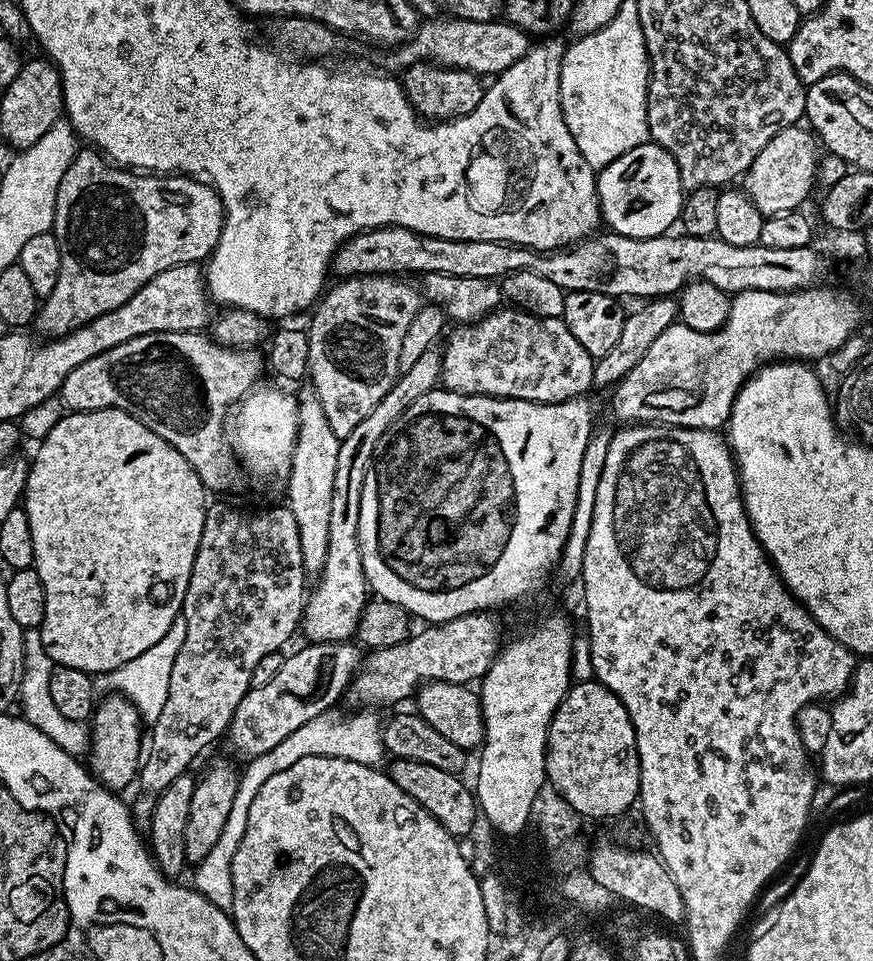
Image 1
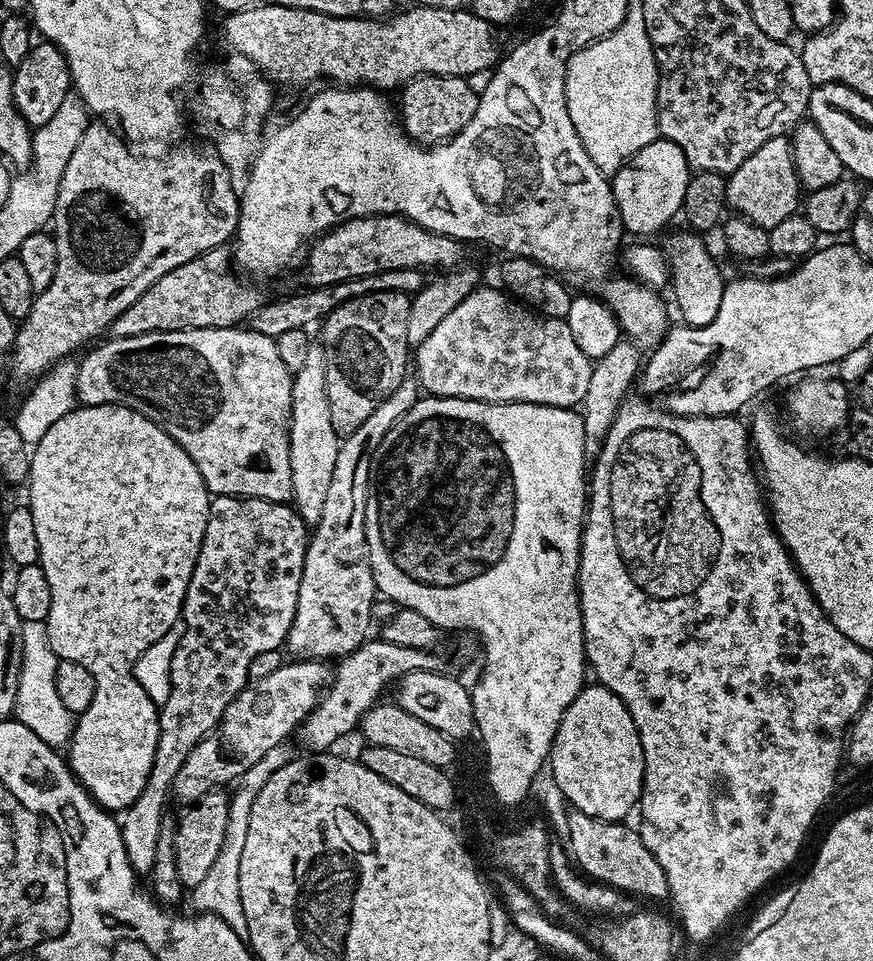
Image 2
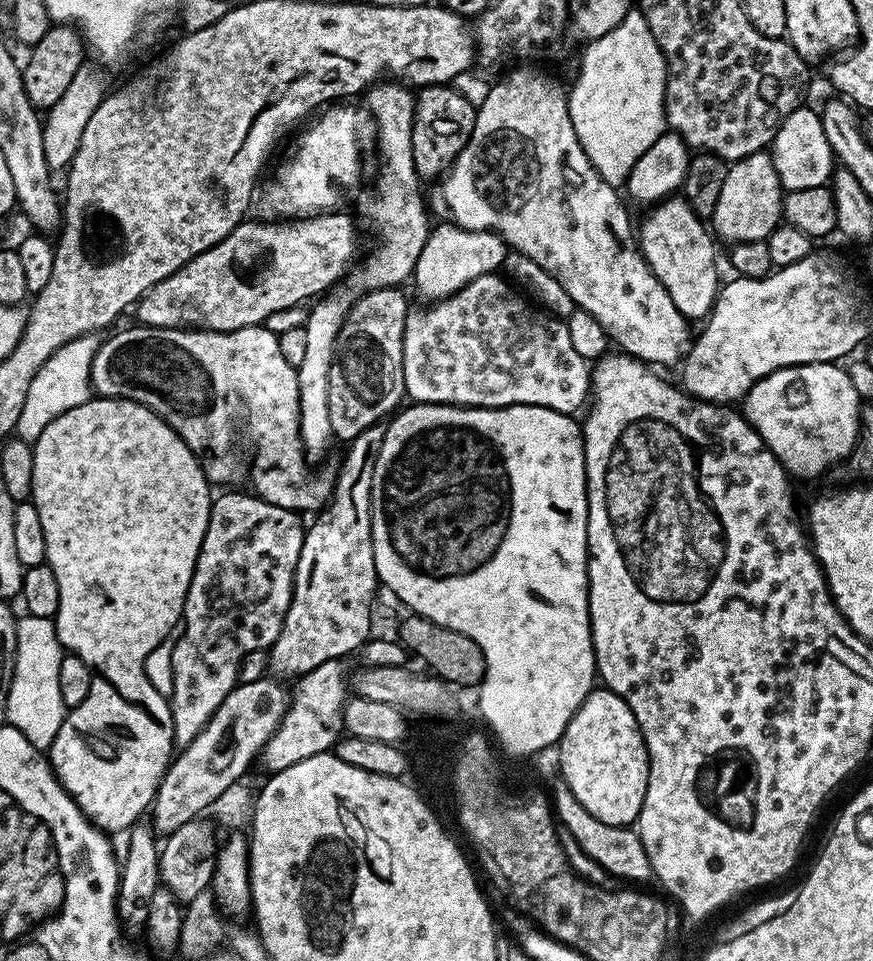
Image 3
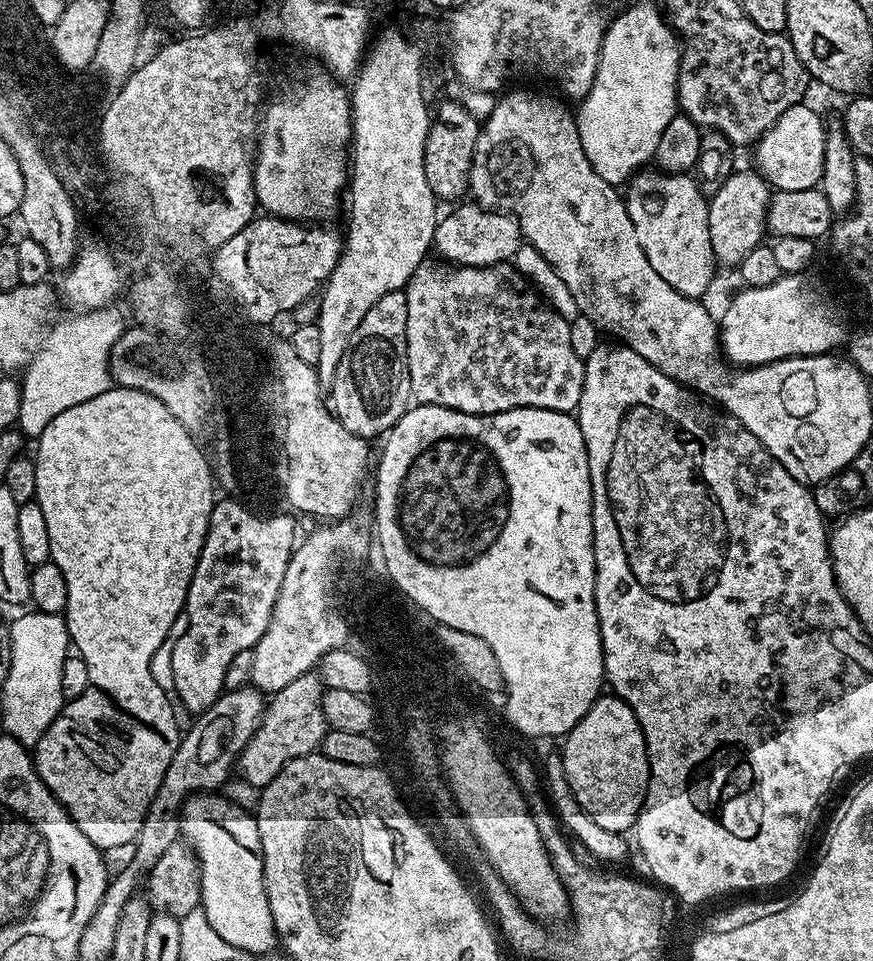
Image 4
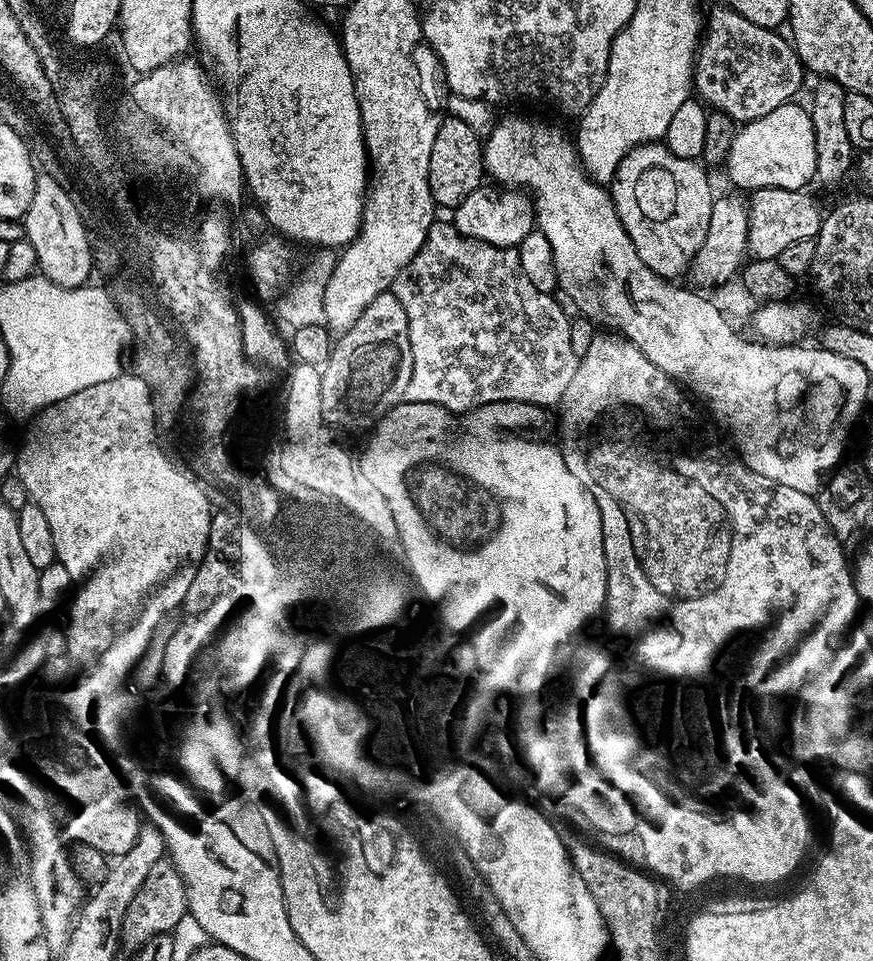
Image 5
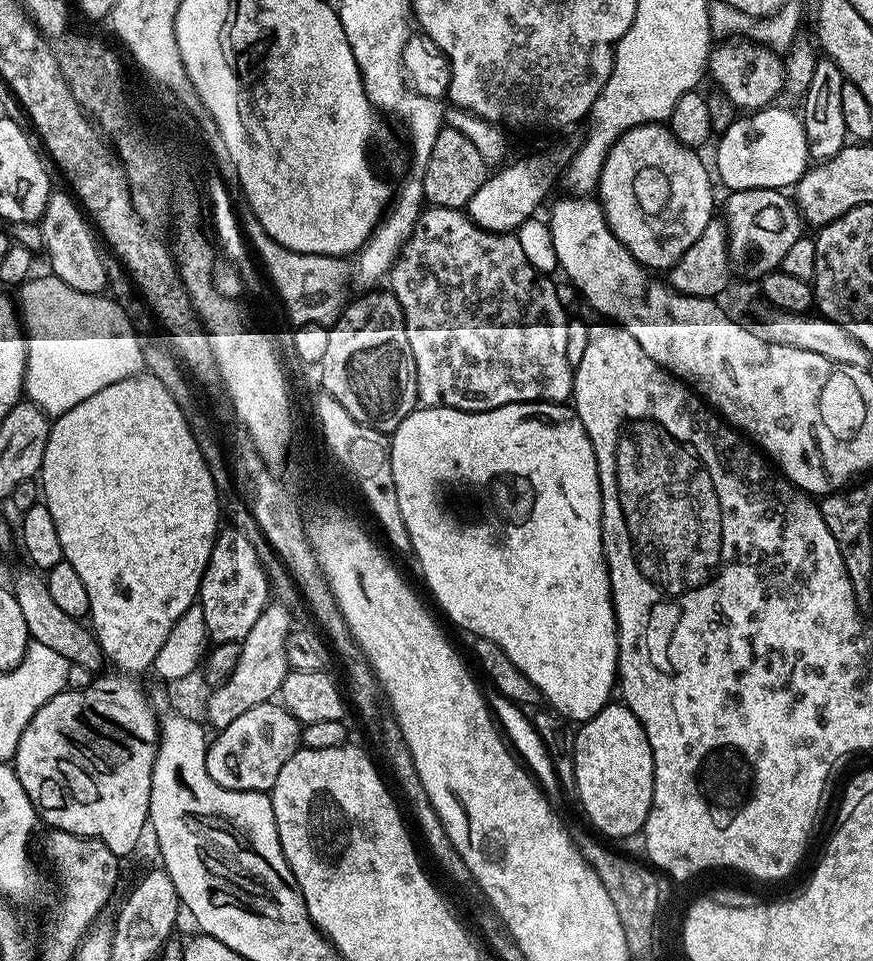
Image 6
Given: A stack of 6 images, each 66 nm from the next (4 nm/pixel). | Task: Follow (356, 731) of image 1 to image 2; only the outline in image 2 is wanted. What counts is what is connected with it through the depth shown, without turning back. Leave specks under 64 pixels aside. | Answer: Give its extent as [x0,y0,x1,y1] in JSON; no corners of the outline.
[190,743,290,918]

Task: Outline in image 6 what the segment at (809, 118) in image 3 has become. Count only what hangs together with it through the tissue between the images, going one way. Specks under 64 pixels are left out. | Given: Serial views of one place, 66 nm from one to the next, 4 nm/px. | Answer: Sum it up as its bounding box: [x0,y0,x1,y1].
[712,104,810,191]

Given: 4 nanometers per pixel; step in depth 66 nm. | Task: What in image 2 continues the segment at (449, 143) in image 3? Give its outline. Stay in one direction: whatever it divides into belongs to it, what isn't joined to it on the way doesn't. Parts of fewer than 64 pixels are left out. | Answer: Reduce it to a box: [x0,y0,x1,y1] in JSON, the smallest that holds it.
[398,76,480,146]

